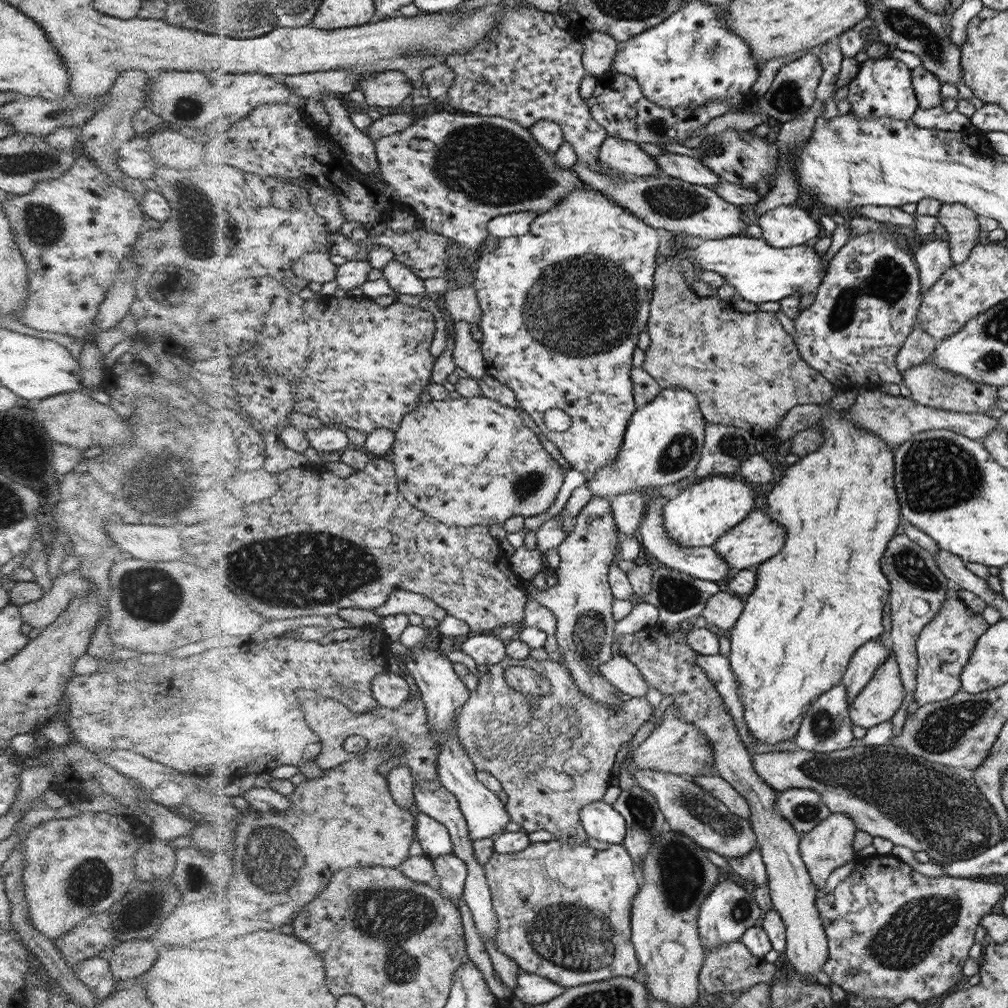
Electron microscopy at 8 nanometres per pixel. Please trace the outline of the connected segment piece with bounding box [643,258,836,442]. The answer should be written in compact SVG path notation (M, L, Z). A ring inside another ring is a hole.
M666 258L655 271L654 297L650 322L646 329L650 344L645 350L643 370L659 382L661 388L682 387L699 399L707 424L723 424L746 429L768 442L775 436L782 420L795 406L822 405L832 399L835 386L802 357L794 338L782 327L775 313L736 312L729 302L700 296L686 281L687 267L680 260Z

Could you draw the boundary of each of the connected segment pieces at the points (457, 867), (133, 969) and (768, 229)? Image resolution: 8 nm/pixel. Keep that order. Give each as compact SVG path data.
M454 855L433 858L437 874L441 879L441 890L447 897L458 902L464 896L464 859Z
M132 939L120 941L107 955L110 972L116 980L137 980L148 972L157 959L158 952L152 941Z
M781 204L759 215L758 226L763 240L779 248L811 244L820 232L820 226L808 216L808 211L794 204Z

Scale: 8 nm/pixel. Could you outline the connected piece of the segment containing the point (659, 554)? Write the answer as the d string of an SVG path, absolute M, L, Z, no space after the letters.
M648 487L640 490L649 498L648 502L648 514L643 518L642 524L639 526L638 538L641 541L644 552L648 552L654 556L656 560L659 560L660 564L668 569L680 571L684 574L689 574L694 578L700 580L709 580L712 582L723 584L724 578L728 576L730 572L730 563L726 561L712 547L699 546L696 548L680 546L675 543L667 533L663 523L662 508L665 506L665 499L660 493L658 487Z

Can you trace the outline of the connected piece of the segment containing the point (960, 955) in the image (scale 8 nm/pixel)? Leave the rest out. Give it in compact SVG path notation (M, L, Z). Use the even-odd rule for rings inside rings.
M893 855L874 857L866 857L857 861L856 867L846 879L842 880L834 891L816 900L819 909L820 918L823 921L823 926L826 928L827 941L830 943L830 953L828 955L827 964L823 967L823 978L830 978L832 983L838 986L848 994L859 994L866 998L885 998L889 1000L893 1006L902 1004L905 1000L915 1000L922 1006L930 1003L934 999L944 998L952 993L952 988L958 984L958 980L962 978L962 966L969 959L968 952L970 947L974 944L974 935L976 928L979 926L981 918L986 913L990 913L992 908L1000 896L1006 892L1006 886L998 882L985 882L973 877L952 877L948 875L942 876L926 876L914 870L907 863L904 863L900 858L895 858ZM849 968L857 968L858 973L854 976L848 976L846 970Z

